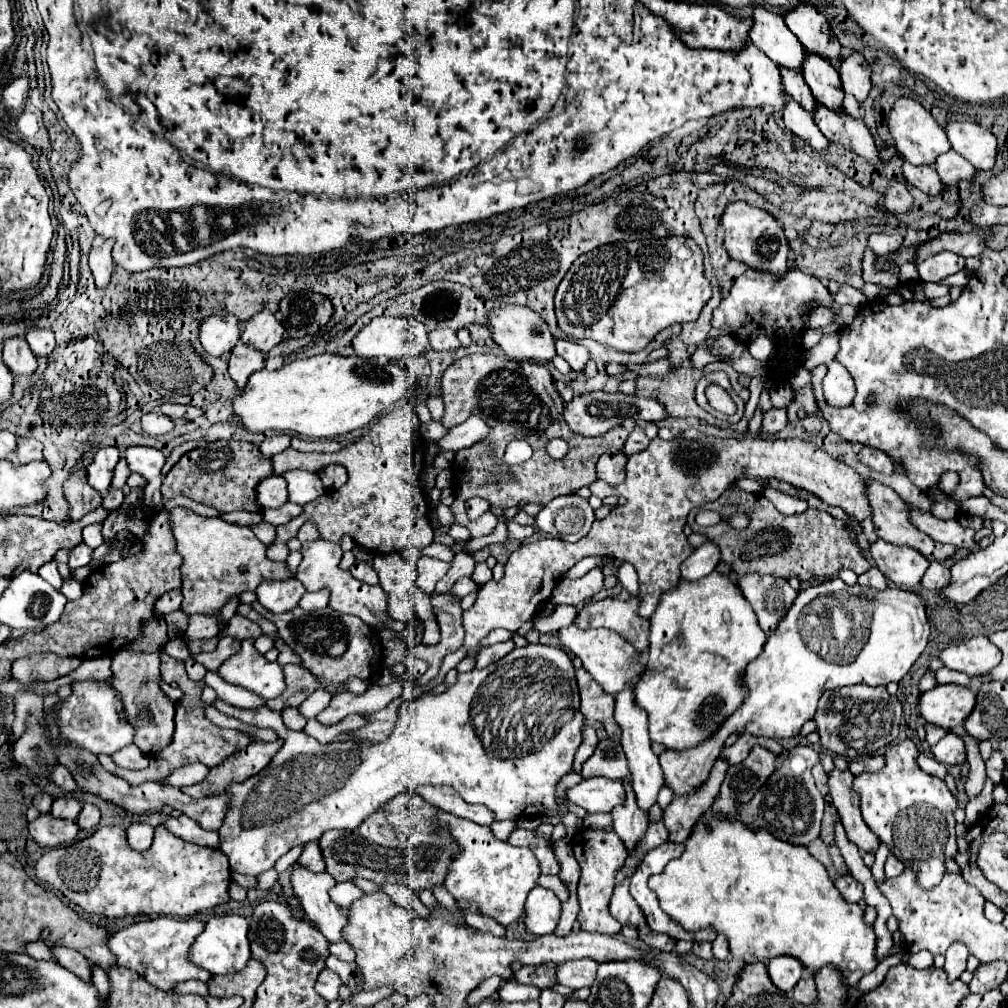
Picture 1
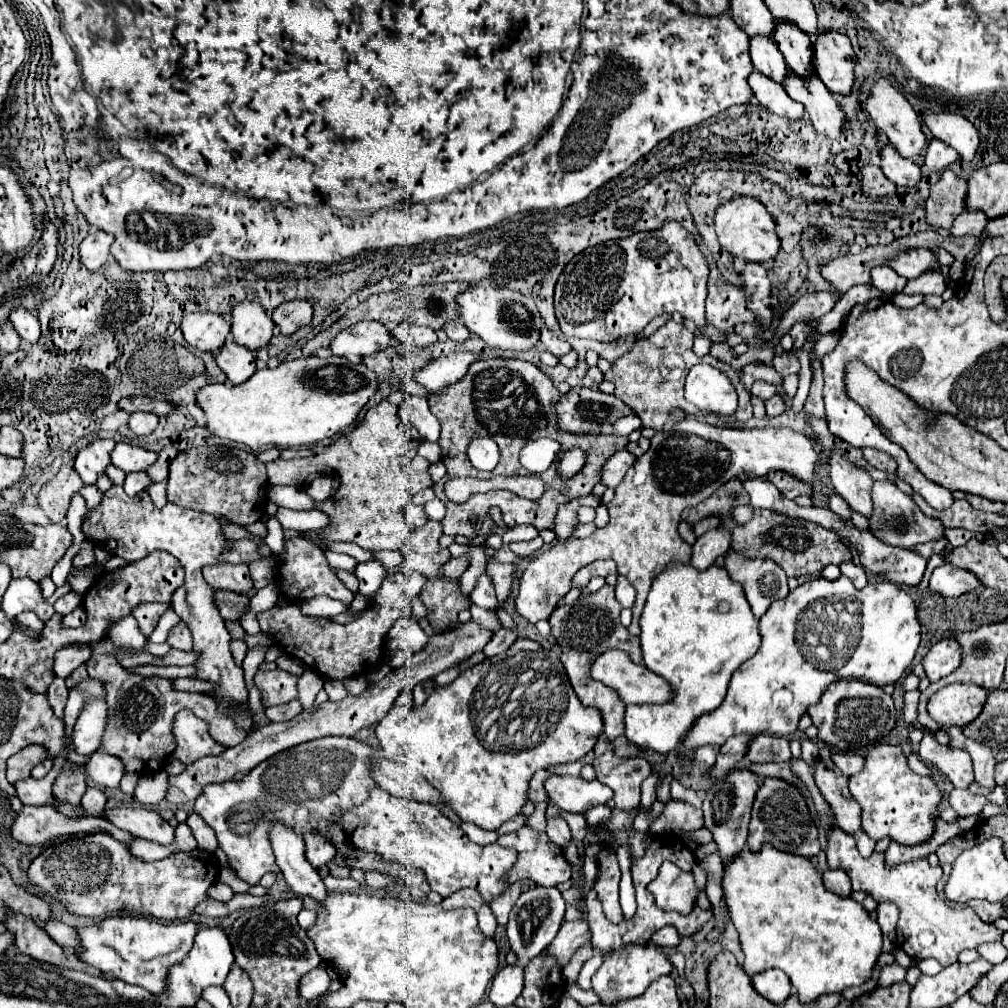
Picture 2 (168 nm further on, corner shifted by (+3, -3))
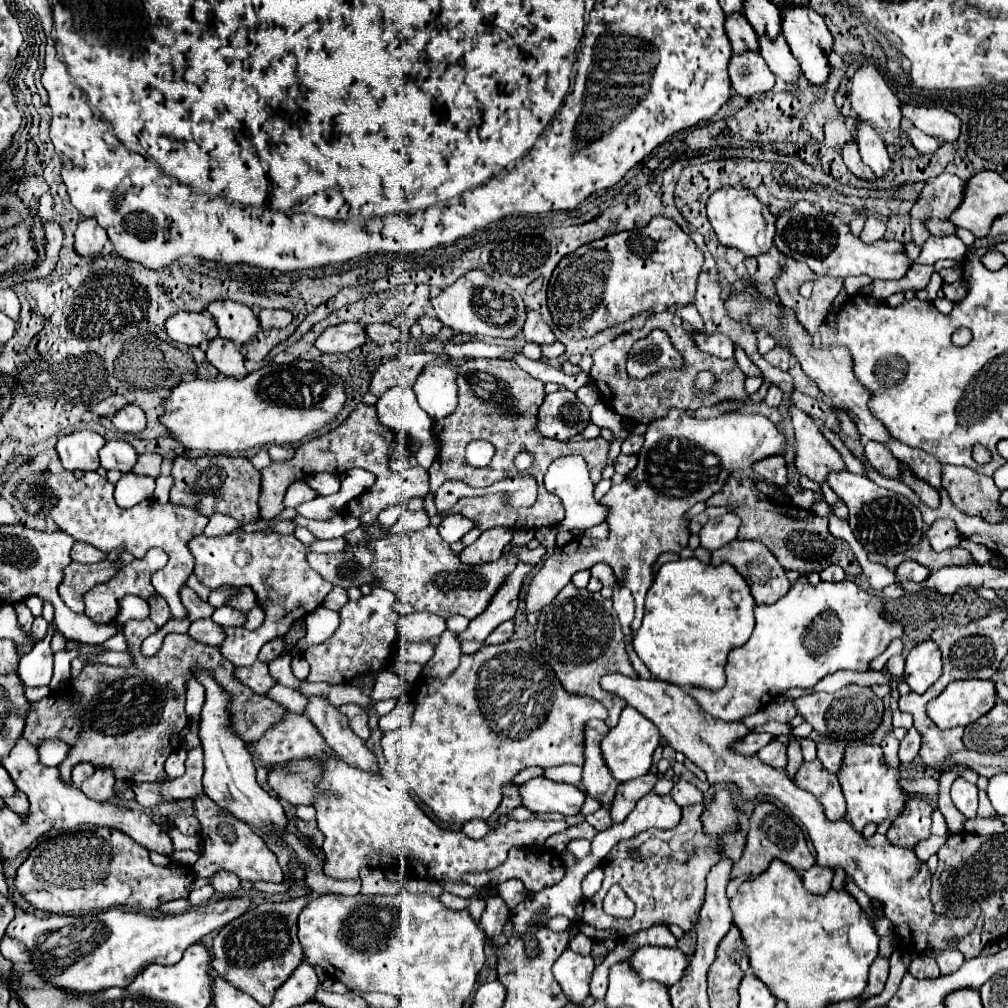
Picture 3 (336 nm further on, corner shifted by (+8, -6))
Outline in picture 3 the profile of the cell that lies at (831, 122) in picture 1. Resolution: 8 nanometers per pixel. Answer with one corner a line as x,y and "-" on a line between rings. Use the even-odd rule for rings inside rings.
758,36
760,40
760,54
768,62
774,76
782,78
786,84
796,84
800,74
800,64
792,56
784,36
776,36
776,40
768,40
766,36

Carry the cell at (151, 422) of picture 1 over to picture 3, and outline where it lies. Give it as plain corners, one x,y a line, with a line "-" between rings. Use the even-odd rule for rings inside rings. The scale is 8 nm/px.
126,404
112,416
112,424
124,434
136,434
146,428
146,418
136,404

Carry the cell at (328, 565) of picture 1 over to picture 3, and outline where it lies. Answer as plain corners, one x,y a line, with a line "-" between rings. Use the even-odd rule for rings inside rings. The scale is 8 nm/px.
234,530
224,536
206,536
200,534
188,542
188,548
194,556
194,574
200,584
214,590
220,584
238,584
248,586
256,594
256,602
266,612
264,624
258,630
242,628
224,628
224,642
220,644
220,654
230,660
234,666
250,666
260,648
274,640
286,636
288,628
316,610
326,594
332,590
332,584
322,580
306,560
306,546
292,534
278,532
242,532

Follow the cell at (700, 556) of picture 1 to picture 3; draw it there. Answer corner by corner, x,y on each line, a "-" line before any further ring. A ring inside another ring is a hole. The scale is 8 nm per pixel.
732,512
712,518
704,524
704,528
700,530
700,546
704,546
706,550
716,550
722,544
732,542
738,536
738,528
740,528
740,518

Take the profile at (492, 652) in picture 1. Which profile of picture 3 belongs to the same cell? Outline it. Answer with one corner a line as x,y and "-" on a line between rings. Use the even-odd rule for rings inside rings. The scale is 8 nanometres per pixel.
514,620
502,622
502,624
484,640
484,644
502,644
502,642
510,640
512,634
514,634

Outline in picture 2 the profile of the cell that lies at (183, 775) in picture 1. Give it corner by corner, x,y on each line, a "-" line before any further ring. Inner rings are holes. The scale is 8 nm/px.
161,769
139,779
135,787
135,797
143,805
157,805
159,801
165,799
165,789
169,789
169,773

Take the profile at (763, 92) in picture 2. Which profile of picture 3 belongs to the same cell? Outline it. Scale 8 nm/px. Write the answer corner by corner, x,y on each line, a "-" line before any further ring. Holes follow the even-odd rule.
758,52
732,54
732,60
728,62
728,76
734,92
746,98
774,88
774,76

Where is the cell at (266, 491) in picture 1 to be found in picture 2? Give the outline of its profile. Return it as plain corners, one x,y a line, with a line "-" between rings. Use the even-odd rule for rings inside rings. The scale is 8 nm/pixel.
291,485
269,487
267,499
277,507
289,507
289,509
313,509
315,505
313,499
301,487
291,487

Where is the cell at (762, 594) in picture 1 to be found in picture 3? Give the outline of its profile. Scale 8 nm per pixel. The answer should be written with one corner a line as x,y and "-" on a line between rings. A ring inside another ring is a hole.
736,538
736,540
724,544
722,548
718,548
716,552
710,552
712,566
720,566
722,562
732,564
746,578
746,582
750,582
750,590
752,590
756,604
772,604
778,598
782,598
784,592
788,592
788,588
790,588
790,582
786,578
786,570
780,568
780,564
772,556
772,552
768,552
768,548
764,548
764,544
760,544
758,540

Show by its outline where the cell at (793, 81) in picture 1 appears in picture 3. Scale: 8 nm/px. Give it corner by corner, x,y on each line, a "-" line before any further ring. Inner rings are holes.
726,16
724,30
728,34
728,40
734,52
746,52
746,50
758,52
756,32
744,16

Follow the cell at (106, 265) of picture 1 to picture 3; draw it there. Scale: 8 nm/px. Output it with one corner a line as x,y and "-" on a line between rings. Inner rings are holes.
82,218
76,228
74,240
76,240
74,242
76,252
80,256
96,256
106,244
108,236
106,236
106,230
94,218

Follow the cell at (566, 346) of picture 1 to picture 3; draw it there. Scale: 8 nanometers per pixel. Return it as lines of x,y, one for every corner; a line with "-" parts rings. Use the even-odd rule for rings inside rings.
526,310
526,322
522,328
526,340
536,342
536,344
544,344
544,342
554,342
554,334
550,330
550,326
542,320
542,316
534,310

